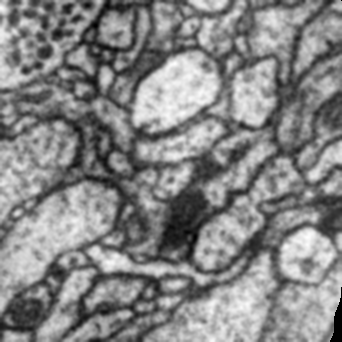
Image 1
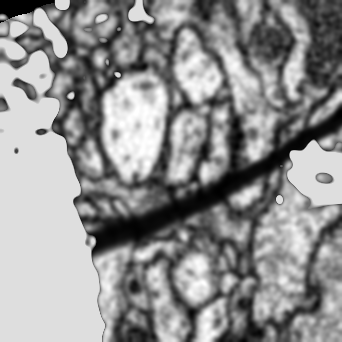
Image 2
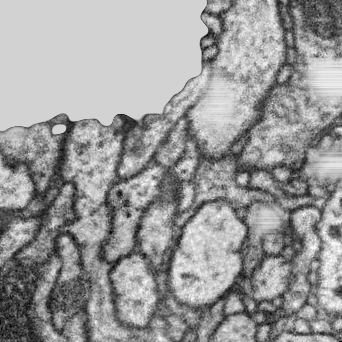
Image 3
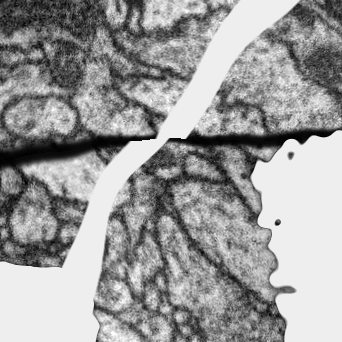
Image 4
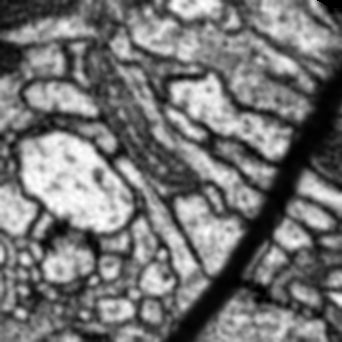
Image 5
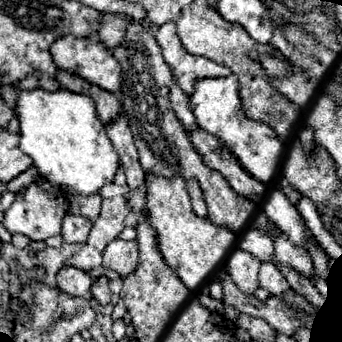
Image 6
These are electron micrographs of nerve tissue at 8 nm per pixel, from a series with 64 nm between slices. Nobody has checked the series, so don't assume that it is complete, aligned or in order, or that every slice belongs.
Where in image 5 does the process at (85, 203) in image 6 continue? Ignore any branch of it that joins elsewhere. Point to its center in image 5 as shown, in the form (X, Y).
(121, 245)

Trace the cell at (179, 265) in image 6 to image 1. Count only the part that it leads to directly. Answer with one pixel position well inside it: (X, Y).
(78, 214)

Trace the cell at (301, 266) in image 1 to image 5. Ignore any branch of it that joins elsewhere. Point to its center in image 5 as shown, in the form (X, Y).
(194, 1)

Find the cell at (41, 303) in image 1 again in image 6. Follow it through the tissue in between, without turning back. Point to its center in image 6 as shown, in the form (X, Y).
(271, 279)

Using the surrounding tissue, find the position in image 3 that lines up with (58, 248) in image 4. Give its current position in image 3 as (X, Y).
(288, 248)

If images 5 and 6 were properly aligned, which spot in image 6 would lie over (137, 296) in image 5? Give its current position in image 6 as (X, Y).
(96, 268)

